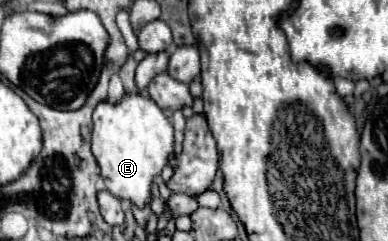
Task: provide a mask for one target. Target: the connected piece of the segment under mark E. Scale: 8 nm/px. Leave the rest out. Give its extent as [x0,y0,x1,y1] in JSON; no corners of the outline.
[92,93,174,207]

